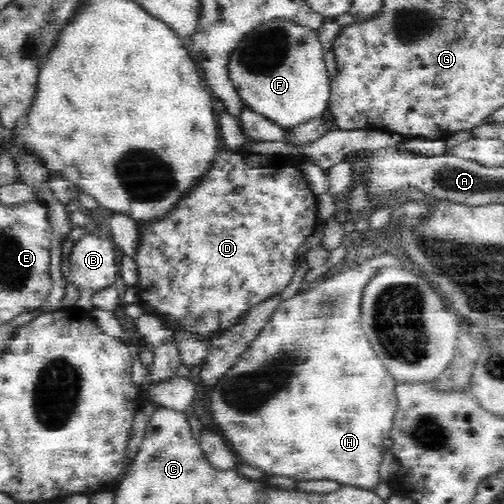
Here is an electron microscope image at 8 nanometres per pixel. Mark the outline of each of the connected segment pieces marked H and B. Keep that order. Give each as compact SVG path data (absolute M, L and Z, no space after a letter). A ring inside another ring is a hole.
M392 254L380 255L379 257L370 259L365 263L358 264L357 267L348 269L334 275L333 277L324 277L312 288L308 288L305 292L296 292L294 298L290 298L288 302L280 304L280 308L276 310L276 314L272 316L272 320L268 322L268 326L264 326L264 330L260 332L260 336L252 342L252 346L242 354L242 358L238 360L238 364L214 386L212 392L212 403L210 410L214 415L214 424L220 432L222 439L231 446L232 453L236 455L239 464L258 469L265 476L284 477L294 481L300 480L334 480L342 486L351 485L360 489L374 491L382 482L379 476L380 461L386 450L383 442L390 438L392 430L392 422L394 414L398 410L397 396L395 393L395 380L390 376L387 368L378 360L374 349L371 347L367 336L361 329L361 296L364 287L370 282L371 278L384 267L403 267L406 264L402 258L392 256Z
M94 232L85 233L75 241L67 260L70 270L66 279L80 287L84 304L97 290L114 285L118 276L119 251L113 239Z

